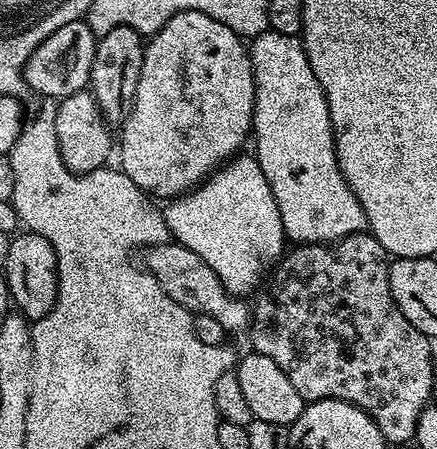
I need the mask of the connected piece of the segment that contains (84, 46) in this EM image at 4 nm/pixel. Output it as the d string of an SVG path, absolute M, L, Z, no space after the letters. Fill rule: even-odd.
M86 20L65 23L65 27L53 31L53 35L42 41L33 55L29 55L27 66L22 71L26 88L54 99L84 92L91 83L96 44L97 35L89 28Z

